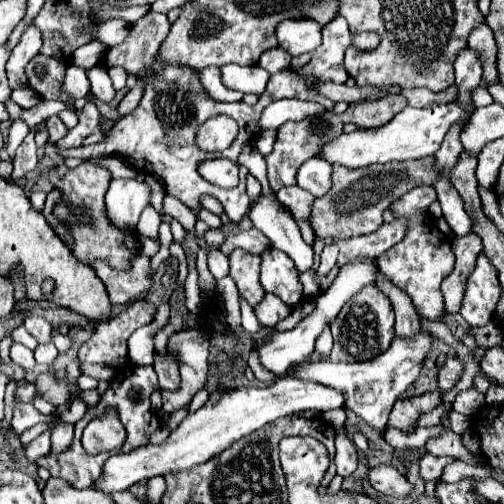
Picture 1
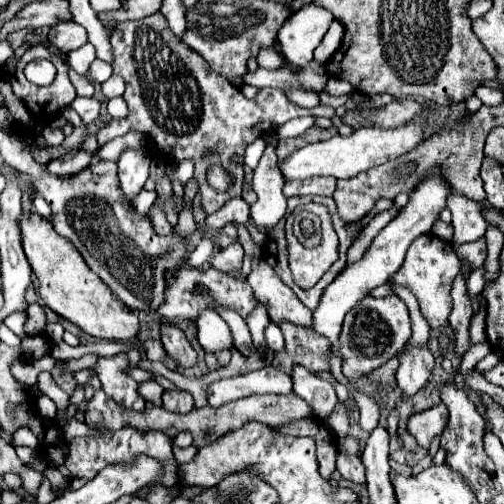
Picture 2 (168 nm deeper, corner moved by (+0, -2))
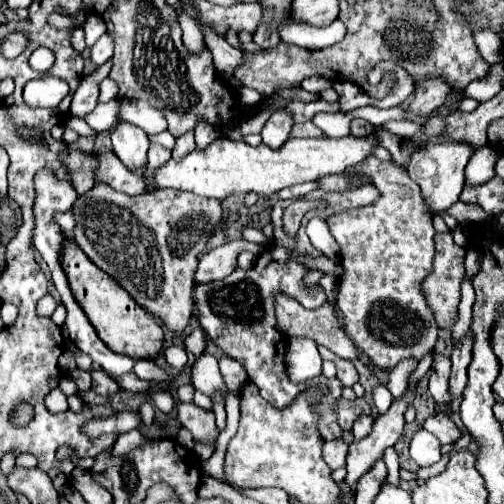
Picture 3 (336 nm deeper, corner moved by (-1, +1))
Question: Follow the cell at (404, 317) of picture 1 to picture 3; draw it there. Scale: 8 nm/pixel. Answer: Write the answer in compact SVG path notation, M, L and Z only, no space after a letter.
M406 390L404 398L400 398L400 402L394 402L388 412L380 414L374 422L374 430L370 432L368 438L362 440L354 440L350 444L350 452L346 458L346 468L350 470L344 478L344 482L356 490L358 480L374 466L376 460L380 460L384 456L384 450L394 446L396 440L402 436L402 428L404 428L404 410L408 408L408 404L414 400L414 394L410 390Z

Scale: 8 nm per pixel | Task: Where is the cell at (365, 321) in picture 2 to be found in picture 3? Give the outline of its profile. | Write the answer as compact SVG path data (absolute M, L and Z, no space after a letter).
M368 156L364 162L344 170L344 174L320 178L320 188L324 192L346 192L356 174L378 188L380 198L368 206L344 210L328 218L330 234L340 246L340 264L344 268L338 280L336 306L342 314L346 336L376 366L392 370L400 360L422 360L432 352L438 338L434 312L420 286L432 272L436 230L420 186L410 180L404 168L390 160L382 162L376 156Z

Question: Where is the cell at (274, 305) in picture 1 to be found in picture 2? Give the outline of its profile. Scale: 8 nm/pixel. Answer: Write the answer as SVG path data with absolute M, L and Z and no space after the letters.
M289 321L279 323L283 337L285 337L285 349L275 353L273 365L285 373L291 373L295 365L303 365L307 371L329 371L329 365L325 363L325 351L329 349L329 341L323 337L315 337L307 327L293 325Z

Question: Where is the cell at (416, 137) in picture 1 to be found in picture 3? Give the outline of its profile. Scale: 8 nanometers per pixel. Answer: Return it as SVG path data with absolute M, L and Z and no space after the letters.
M352 134L348 138L288 138L276 150L266 144L250 146L246 142L218 138L206 148L196 146L180 160L170 158L164 166L152 172L148 172L148 168L142 168L138 176L144 180L146 192L174 188L218 200L240 192L256 192L258 196L270 196L286 186L320 180L328 174L342 174L348 166L354 166L366 156L370 156L374 144L378 144L376 134L370 134L366 138L356 138Z

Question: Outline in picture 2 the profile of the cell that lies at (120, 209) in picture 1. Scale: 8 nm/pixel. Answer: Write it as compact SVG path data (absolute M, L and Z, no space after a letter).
M127 149L119 157L119 189L123 191L123 199L127 205L131 205L143 189L149 177L149 163L151 155L145 149Z

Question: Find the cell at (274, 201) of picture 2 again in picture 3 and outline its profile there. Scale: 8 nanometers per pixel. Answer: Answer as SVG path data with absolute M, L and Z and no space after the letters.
M278 110L274 112L268 122L265 123L264 128L260 133L262 142L276 148L276 146L282 146L288 136L290 136L290 128L294 124L294 116L292 112L288 110Z

